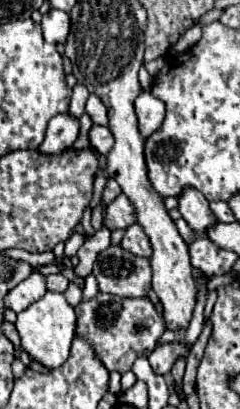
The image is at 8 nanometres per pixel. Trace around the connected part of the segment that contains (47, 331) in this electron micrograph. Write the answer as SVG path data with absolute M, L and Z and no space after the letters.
M47 291L45 297L41 297L39 301L35 301L33 305L29 305L27 309L23 309L21 313L17 313L17 333L21 337L21 347L23 351L29 353L29 357L37 363L41 363L47 369L57 369L65 363L65 359L69 357L69 349L71 349L71 341L75 337L75 323L77 323L77 315L75 309L65 301L63 293L53 293Z

